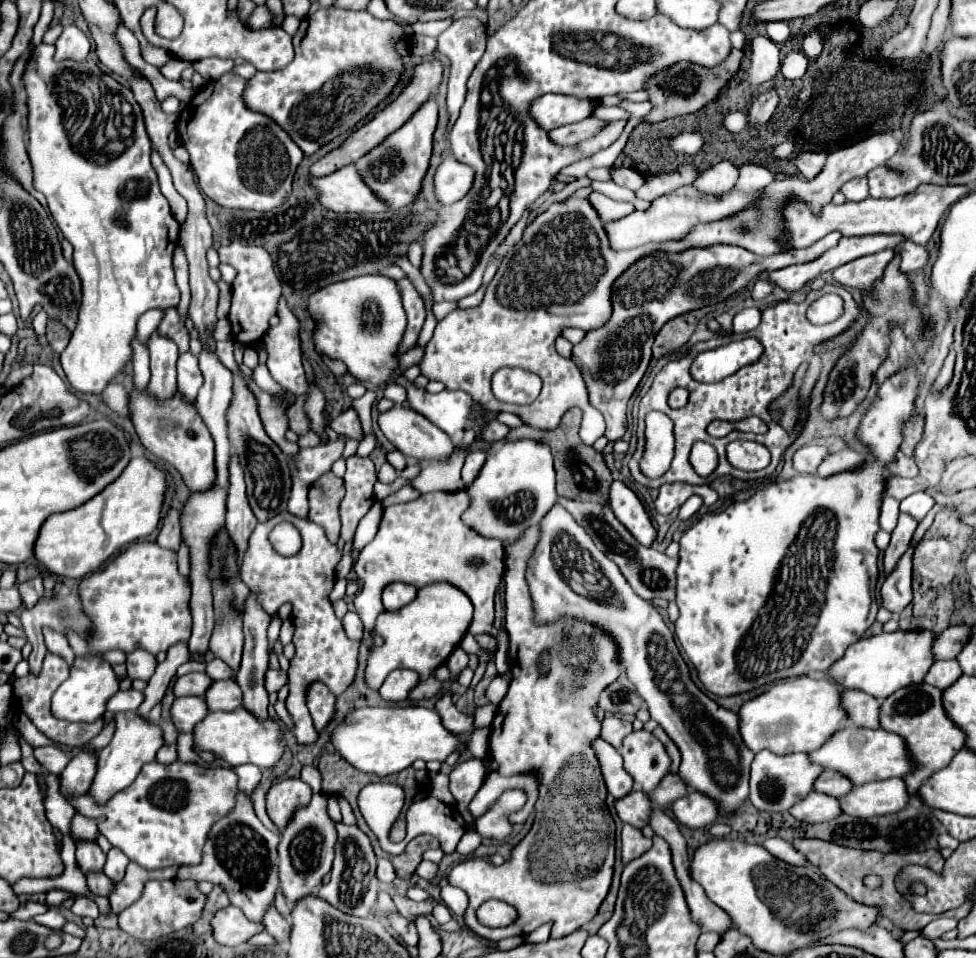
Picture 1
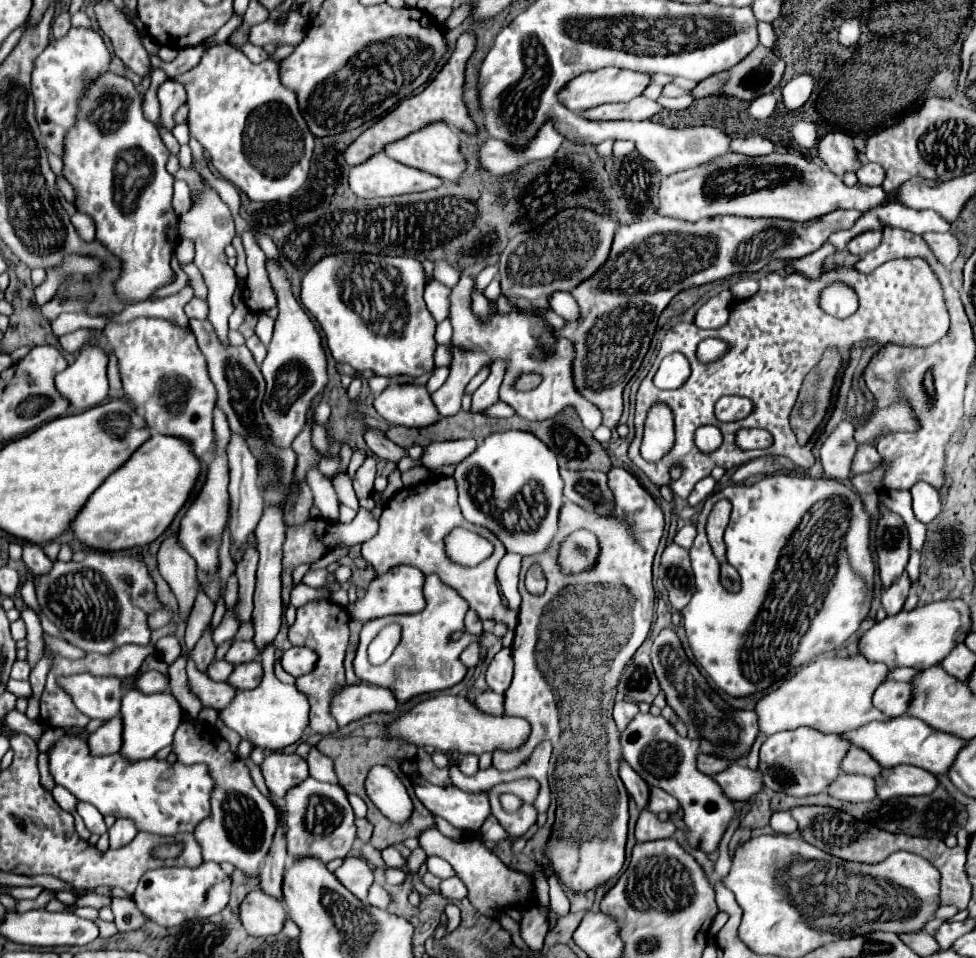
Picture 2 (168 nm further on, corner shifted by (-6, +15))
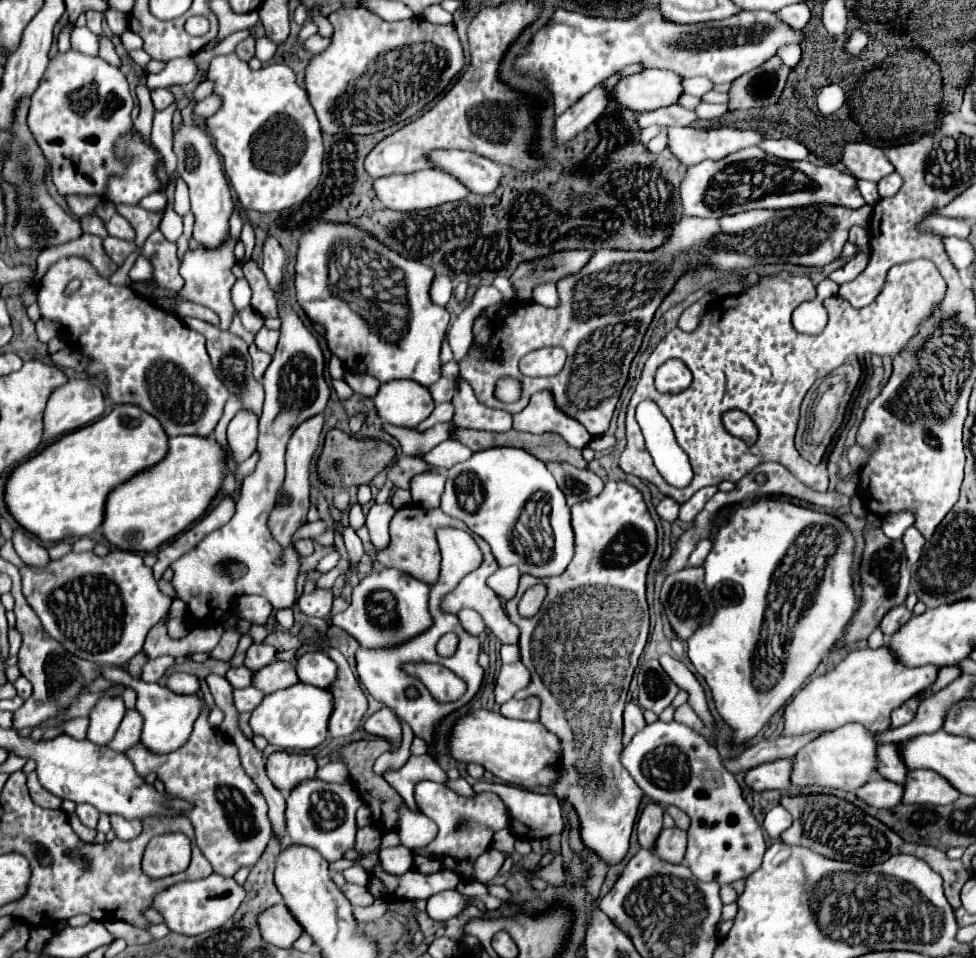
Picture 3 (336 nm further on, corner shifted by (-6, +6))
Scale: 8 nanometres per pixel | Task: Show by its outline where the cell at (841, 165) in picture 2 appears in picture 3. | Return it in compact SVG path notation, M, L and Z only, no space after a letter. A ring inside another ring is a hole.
M846 143L840 165L846 167L852 177L866 181L880 181L894 171L890 161L884 157L884 151L870 143Z

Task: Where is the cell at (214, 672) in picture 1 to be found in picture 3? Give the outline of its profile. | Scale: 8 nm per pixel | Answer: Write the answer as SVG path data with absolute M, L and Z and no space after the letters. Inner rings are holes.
M250 645L248 653L246 653L246 659L244 659L244 665L250 669L250 671L258 671L262 667L266 667L268 663L274 661L274 647L272 645Z

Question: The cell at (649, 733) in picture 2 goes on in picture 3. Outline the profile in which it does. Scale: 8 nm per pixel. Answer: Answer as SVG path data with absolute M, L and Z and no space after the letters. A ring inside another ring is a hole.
M676 721L648 723L622 749L620 763L628 769L648 799L658 805L674 805L690 817L692 823L688 829L684 865L700 881L730 885L758 869L766 851L762 829L752 817L738 781L732 773L722 769L718 749L708 745L702 735Z

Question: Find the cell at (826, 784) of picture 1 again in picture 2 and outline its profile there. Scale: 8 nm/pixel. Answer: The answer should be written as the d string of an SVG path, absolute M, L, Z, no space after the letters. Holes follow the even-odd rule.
M852 746L842 762L842 770L844 772L854 772L854 774L864 774L864 776L872 776L876 778L882 772L882 766L878 762L874 762L868 752L864 752L858 746Z

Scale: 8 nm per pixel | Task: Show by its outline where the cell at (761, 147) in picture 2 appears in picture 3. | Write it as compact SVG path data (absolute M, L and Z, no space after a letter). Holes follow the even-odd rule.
M764 139L764 141L758 143L758 147L760 147L762 151L766 151L766 153L772 153L774 157L786 159L786 161L806 159L808 153L810 153L802 143L798 143L798 141L794 141L794 139L778 139L778 141L774 141L774 139Z

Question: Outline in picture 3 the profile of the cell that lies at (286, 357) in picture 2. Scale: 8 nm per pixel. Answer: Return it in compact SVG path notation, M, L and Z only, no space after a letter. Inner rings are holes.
M268 237L264 243L262 271L278 299L278 317L282 321L282 327L276 353L262 377L266 399L258 423L256 451L260 453L260 459L256 469L242 483L234 517L170 565L170 569L174 571L172 585L176 589L176 595L178 599L186 601L188 611L196 623L220 621L232 609L234 599L240 595L262 595L276 609L284 609L296 603L294 581L298 575L298 555L294 553L294 547L282 549L272 539L266 527L266 519L270 509L276 505L276 497L284 481L284 453L288 439L300 423L326 409L330 387L324 381L324 355L318 339L310 333L310 329L302 323L298 313L288 303L286 259L282 247L278 245L278 241L274 241L274 237ZM276 559L284 559L284 565L276 567Z

